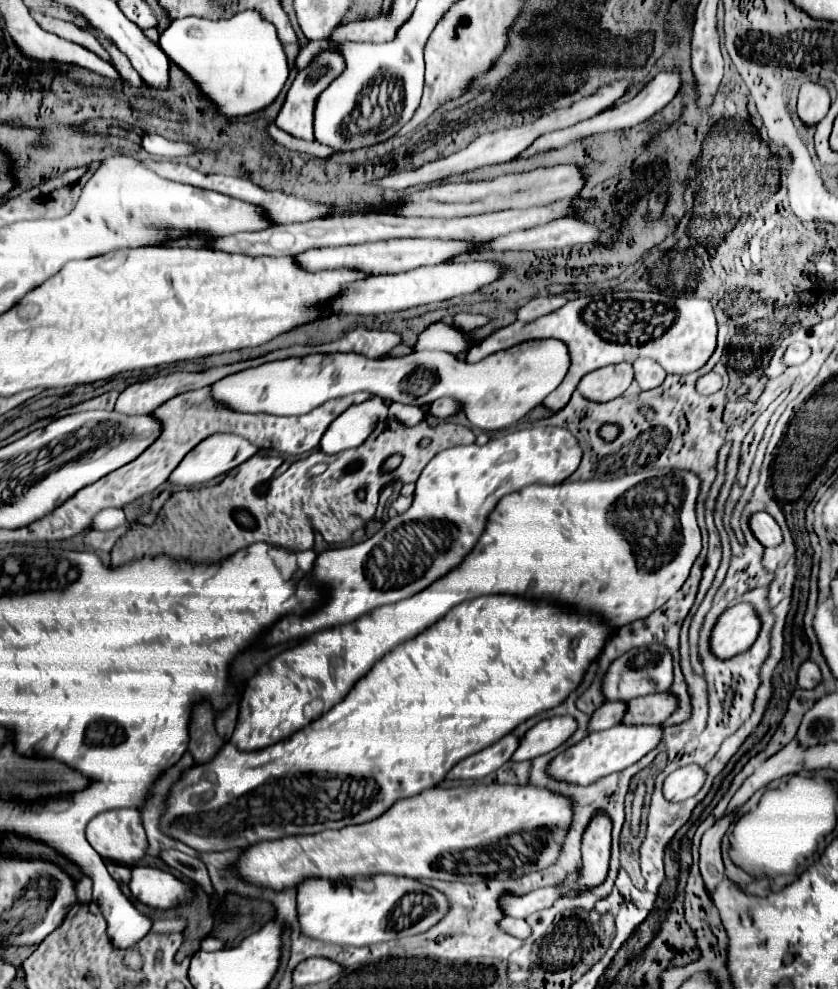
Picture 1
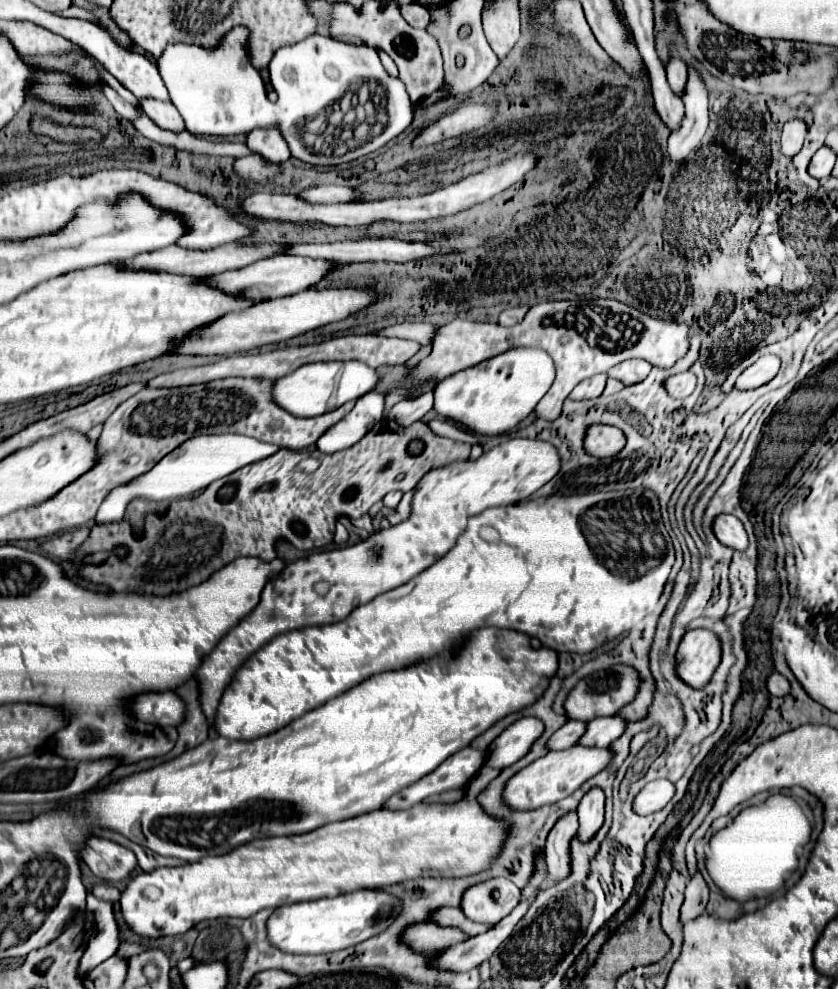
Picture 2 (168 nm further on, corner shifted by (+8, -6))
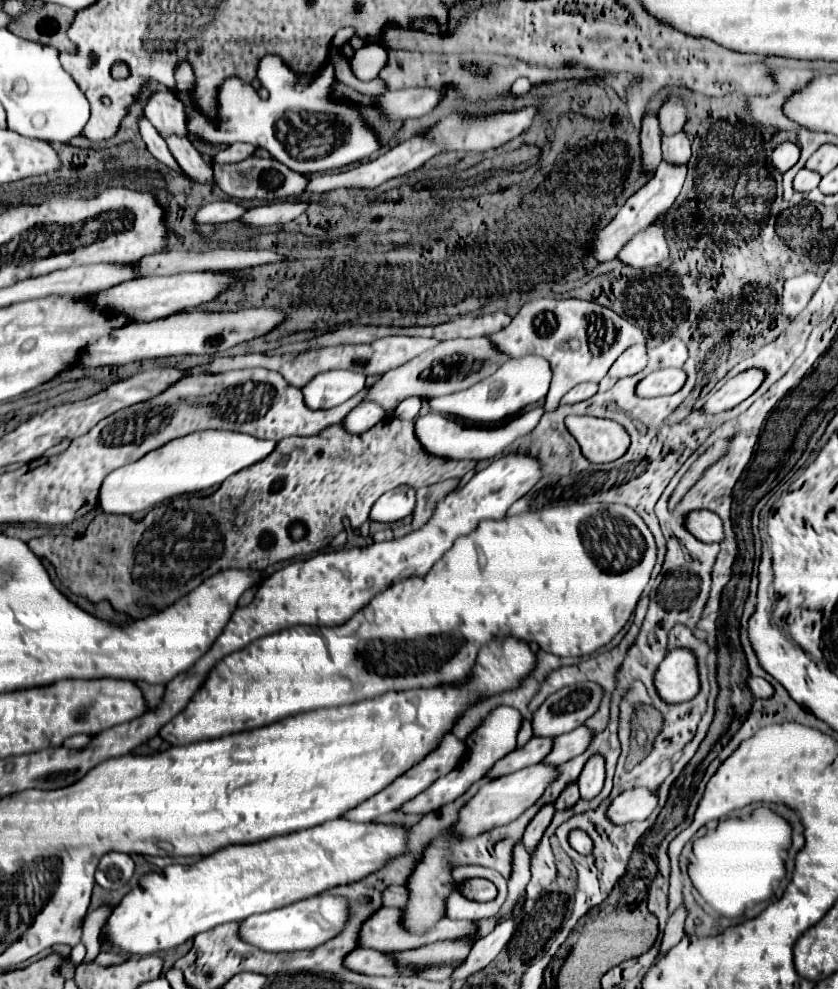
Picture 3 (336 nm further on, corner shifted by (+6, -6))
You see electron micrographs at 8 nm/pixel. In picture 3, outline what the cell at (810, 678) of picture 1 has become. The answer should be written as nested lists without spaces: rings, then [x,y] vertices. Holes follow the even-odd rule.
[[[749,677],[747,687],[753,693],[753,697],[757,697],[757,699],[769,699],[773,695],[773,687],[761,677]]]

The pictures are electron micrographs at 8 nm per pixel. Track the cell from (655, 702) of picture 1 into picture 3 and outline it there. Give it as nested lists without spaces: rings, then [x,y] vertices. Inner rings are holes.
[[[581,725],[579,729],[573,729],[569,733],[563,733],[563,735],[555,737],[553,739],[553,749],[549,751],[549,755],[541,763],[545,763],[545,765],[561,765],[561,763],[581,755],[589,745],[591,735],[593,733],[587,727]]]

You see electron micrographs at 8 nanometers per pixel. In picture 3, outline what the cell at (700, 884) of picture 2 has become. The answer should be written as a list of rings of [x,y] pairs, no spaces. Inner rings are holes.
[[[677,909],[677,911],[669,917],[669,921],[667,921],[667,925],[665,925],[665,931],[663,931],[661,945],[659,945],[659,955],[657,955],[655,961],[659,961],[661,957],[665,957],[665,953],[667,953],[673,945],[677,945],[677,943],[681,941],[681,937],[683,937],[685,915],[687,915],[685,909]]]

